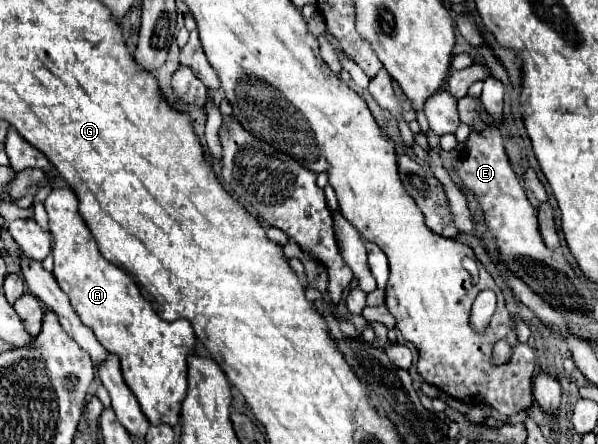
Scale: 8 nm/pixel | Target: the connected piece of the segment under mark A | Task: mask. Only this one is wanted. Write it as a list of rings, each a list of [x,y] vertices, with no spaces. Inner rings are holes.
[[[54,188],[44,202],[48,214],[48,228],[54,236],[54,276],[62,292],[70,298],[74,312],[90,326],[98,342],[120,358],[122,374],[138,398],[138,404],[150,424],[176,426],[188,388],[186,358],[194,354],[196,336],[192,326],[164,322],[140,294],[136,282],[102,258],[96,240],[78,214],[78,198],[68,188]]]

